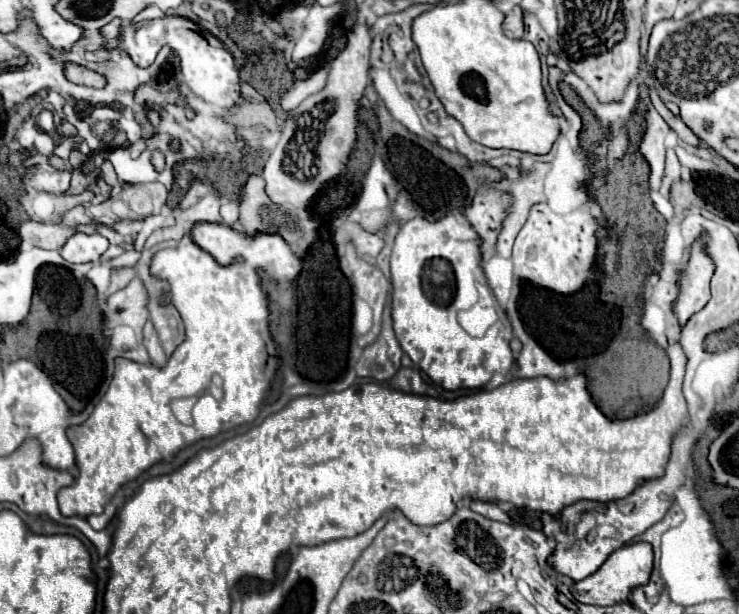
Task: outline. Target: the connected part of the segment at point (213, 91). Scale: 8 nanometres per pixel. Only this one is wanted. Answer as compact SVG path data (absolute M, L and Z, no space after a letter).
M164 16L158 20L144 20L136 22L138 26L120 26L120 18L114 18L106 26L100 28L100 34L104 36L104 46L108 50L114 48L124 48L132 62L140 68L148 68L150 62L156 60L156 54L160 52L162 46L168 46L180 62L180 70L184 74L184 84L204 102L210 102L220 108L234 108L244 104L244 96L240 92L240 76L238 76L238 66L230 50L210 32L206 30L192 30L188 18L184 16Z

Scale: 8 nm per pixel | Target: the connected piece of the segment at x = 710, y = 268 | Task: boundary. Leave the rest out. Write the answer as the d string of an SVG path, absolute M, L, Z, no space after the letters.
M696 240L690 248L690 258L686 270L678 282L678 300L674 314L678 324L684 326L696 312L700 312L710 300L710 280L714 276L716 264L706 254L706 242Z

